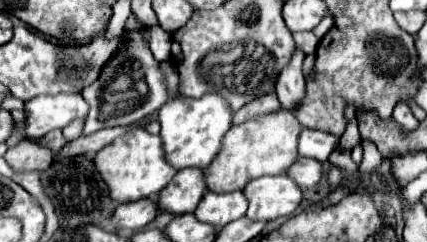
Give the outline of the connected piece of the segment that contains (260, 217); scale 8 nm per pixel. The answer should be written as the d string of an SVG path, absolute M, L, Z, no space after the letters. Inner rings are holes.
M265 175L253 179L243 189L249 201L247 217L253 221L273 221L291 215L301 203L301 189L287 175Z

